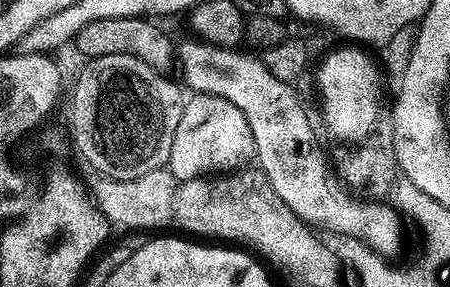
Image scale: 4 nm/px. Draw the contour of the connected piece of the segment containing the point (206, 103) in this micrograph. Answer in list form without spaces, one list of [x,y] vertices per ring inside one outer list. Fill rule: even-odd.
[[[196,93],[184,104],[178,133],[174,133],[167,170],[177,181],[216,177],[221,173],[235,173],[247,168],[253,162],[255,153],[254,133],[250,133],[250,125],[242,112],[217,95]]]

